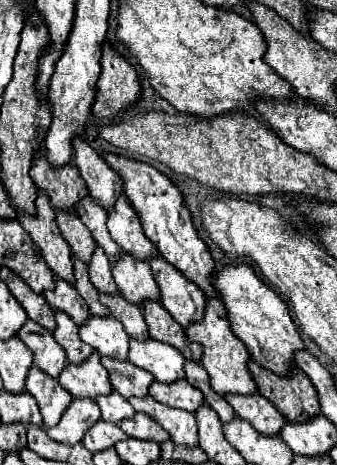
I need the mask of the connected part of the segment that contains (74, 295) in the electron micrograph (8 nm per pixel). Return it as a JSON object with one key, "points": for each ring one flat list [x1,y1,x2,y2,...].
{"points":[[56,279,56,287,52,291,44,291,44,297,52,309,70,315,76,325,82,325,82,321,86,321,86,317,90,315,88,305,82,301,78,291,64,279]]}

